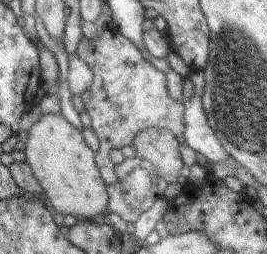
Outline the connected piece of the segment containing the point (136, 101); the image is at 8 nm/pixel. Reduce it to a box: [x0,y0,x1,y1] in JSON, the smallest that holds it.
[76,26,186,185]

